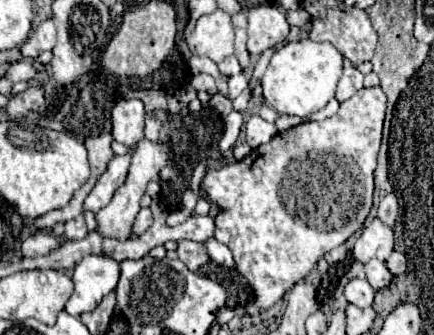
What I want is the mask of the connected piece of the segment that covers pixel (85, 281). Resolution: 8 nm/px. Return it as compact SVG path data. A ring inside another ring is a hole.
M107 255L83 257L75 265L75 291L65 305L65 311L75 317L85 311L93 311L101 303L101 299L117 287L119 273L119 263Z

